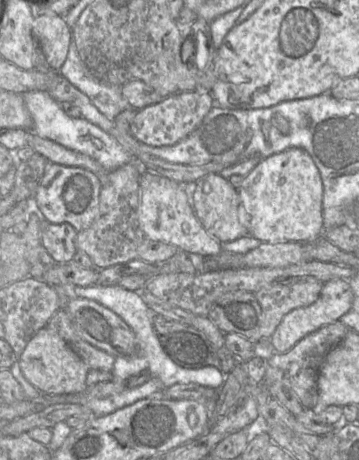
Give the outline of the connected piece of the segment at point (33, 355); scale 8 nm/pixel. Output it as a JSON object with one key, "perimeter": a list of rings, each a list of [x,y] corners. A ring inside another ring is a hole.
{"perimeter":[[[40,329],[27,343],[17,359],[23,376],[43,394],[78,394],[86,386],[88,365],[72,348],[52,329]]]}

